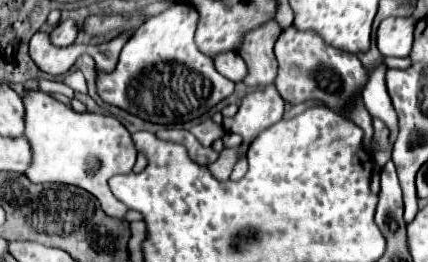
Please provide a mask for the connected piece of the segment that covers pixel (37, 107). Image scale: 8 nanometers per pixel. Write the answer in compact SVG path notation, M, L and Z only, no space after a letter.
M29 91L25 103L25 137L31 143L35 159L27 169L33 183L65 183L95 195L103 211L111 217L125 219L127 207L113 197L107 181L117 173L131 173L137 157L131 133L111 115L77 113L61 101L41 91Z

